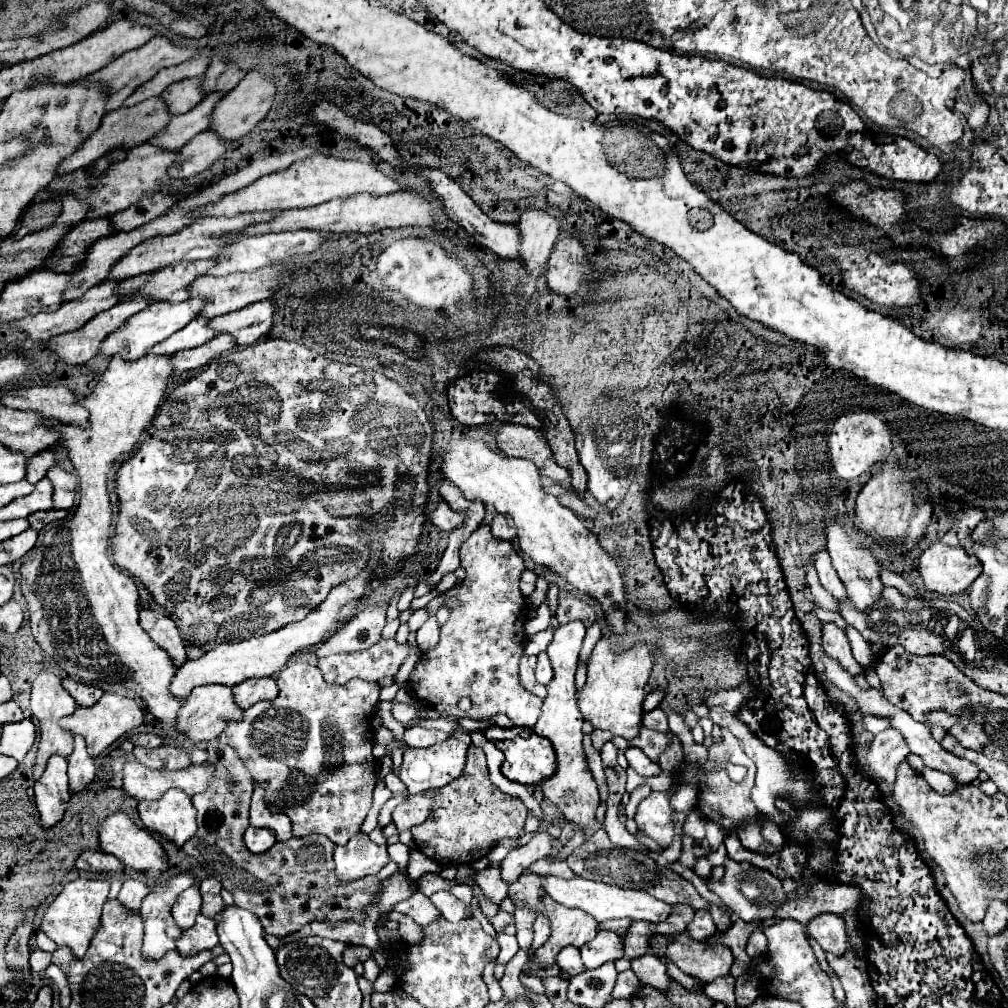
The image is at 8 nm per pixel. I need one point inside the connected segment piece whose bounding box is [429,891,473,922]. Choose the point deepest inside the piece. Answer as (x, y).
(451, 908)

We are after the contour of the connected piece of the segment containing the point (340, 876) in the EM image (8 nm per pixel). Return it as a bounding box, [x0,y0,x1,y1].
[335,831,387,881]

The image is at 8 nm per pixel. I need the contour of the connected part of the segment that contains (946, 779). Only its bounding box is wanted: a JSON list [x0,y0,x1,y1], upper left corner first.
[921,769,967,795]

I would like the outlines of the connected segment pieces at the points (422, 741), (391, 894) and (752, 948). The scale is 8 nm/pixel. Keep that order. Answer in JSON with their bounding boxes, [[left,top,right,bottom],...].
[[403,727,447,747],[381,869,415,917],[746,932,767,959]]

